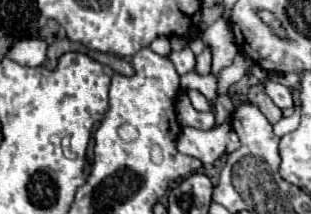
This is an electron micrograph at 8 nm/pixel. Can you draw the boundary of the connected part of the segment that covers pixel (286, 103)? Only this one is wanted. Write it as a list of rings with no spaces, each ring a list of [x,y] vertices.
[[[266,81],[266,91],[270,95],[270,99],[280,107],[280,109],[286,109],[286,107],[292,107],[292,91],[282,85],[282,83],[272,83],[272,81]]]

